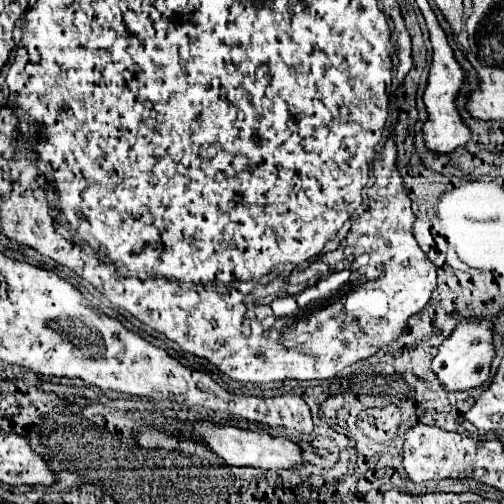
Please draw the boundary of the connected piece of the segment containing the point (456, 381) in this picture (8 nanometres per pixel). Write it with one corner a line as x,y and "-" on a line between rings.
485,318
483,320
463,320
457,324
453,334
439,346
439,352
433,358
433,372
447,386
449,392
477,388
489,378
493,356
495,356
493,322

